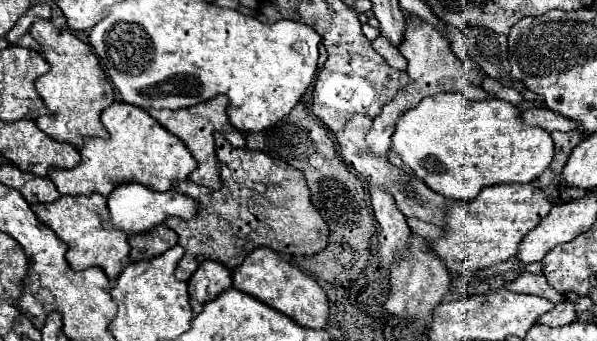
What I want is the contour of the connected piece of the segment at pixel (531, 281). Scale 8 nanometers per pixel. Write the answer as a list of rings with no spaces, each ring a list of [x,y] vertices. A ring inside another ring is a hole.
[[[522,273],[518,275],[516,279],[512,279],[510,283],[506,283],[506,289],[510,291],[516,291],[516,293],[530,293],[530,295],[538,295],[538,297],[544,297],[544,299],[550,299],[552,303],[562,303],[564,301],[564,295],[554,291],[548,283],[546,283],[546,277],[540,273],[540,275],[532,275],[532,273]]]

